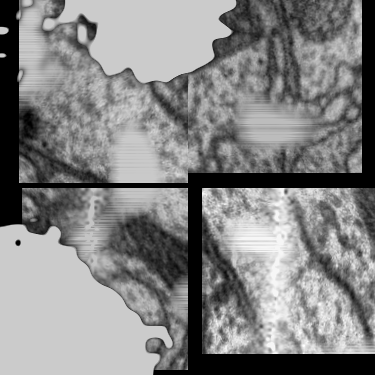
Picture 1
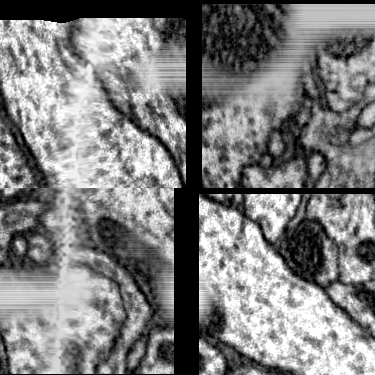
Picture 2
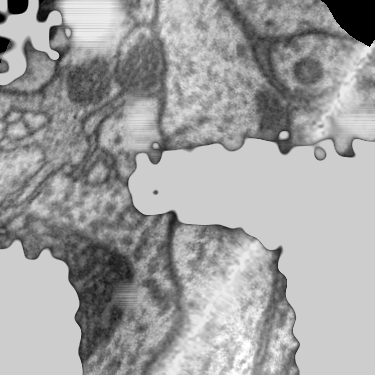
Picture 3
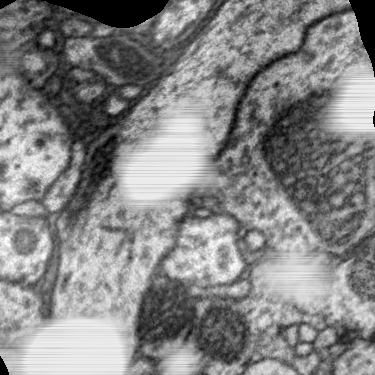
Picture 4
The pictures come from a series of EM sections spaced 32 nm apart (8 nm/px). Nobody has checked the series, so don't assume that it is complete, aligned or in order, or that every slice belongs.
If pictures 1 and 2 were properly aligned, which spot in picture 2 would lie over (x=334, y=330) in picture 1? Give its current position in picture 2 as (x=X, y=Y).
(x=150, y=177)

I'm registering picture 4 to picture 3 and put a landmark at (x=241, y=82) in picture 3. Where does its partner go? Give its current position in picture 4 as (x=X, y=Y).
(x=82, y=256)

